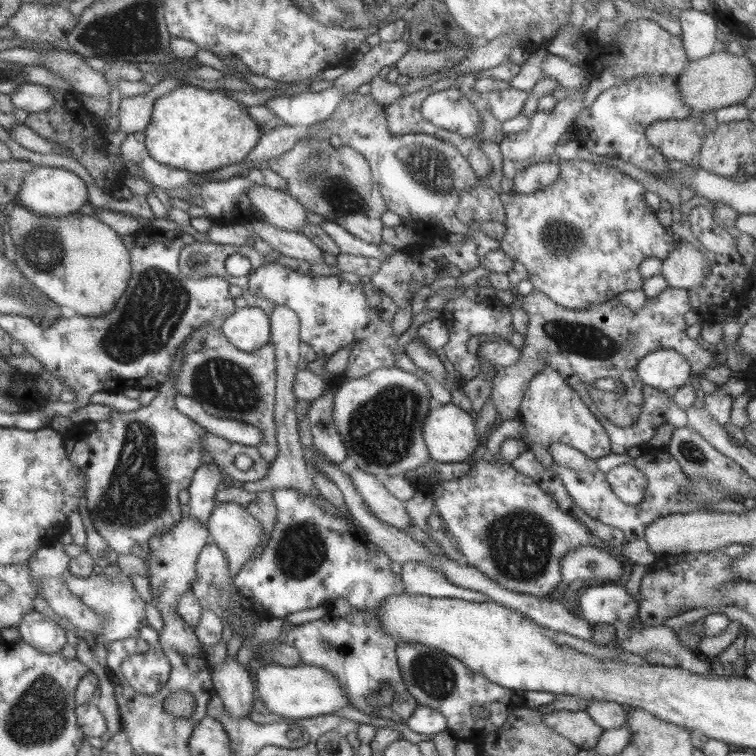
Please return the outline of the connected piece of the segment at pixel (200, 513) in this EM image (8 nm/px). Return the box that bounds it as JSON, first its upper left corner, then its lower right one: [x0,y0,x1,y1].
[185,463,224,524]

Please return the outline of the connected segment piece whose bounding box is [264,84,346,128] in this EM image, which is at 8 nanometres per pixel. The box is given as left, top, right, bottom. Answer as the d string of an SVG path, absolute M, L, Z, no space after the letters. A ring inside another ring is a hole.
M325 84L320 92L310 90L292 96L278 96L264 105L291 127L308 127L328 120L346 96L336 86Z

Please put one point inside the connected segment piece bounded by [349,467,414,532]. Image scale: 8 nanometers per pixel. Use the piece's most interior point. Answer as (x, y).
(388, 508)

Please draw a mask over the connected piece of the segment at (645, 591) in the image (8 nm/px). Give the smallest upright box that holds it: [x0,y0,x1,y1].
[639,550,742,628]

